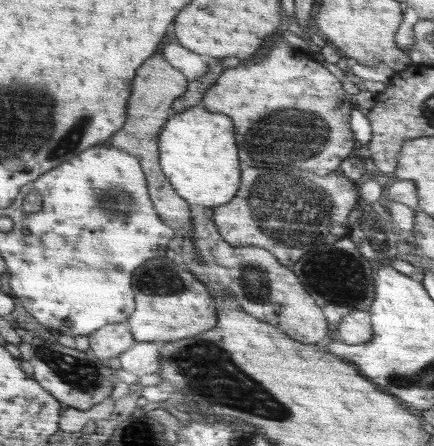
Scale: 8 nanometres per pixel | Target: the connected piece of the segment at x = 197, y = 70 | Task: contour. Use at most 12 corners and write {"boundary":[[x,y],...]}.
{"boundary":[[175,39],[163,56],[189,81],[209,71],[200,53],[183,48]]}

